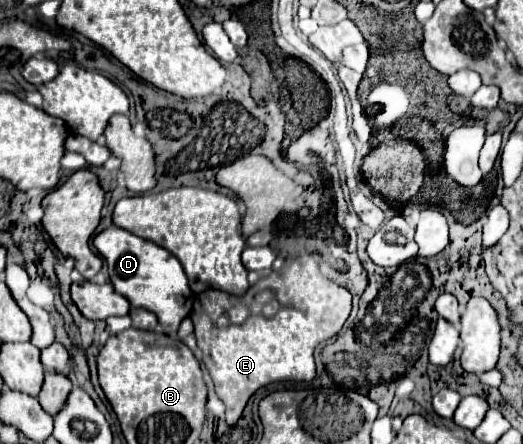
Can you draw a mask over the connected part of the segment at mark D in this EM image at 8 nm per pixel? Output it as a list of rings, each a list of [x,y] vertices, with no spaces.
[[[110,226],[104,232],[96,234],[94,248],[108,264],[108,276],[114,290],[126,296],[130,304],[154,312],[162,326],[162,332],[168,336],[176,336],[180,322],[190,314],[194,304],[194,294],[188,286],[188,278],[178,258],[162,246],[118,226]]]

